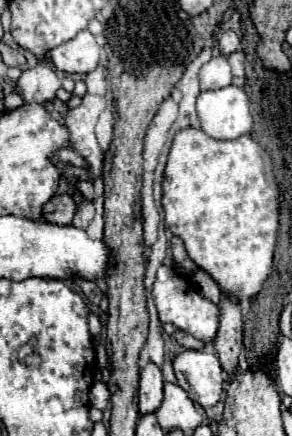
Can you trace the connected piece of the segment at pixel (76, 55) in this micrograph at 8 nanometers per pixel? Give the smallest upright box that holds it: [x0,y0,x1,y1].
[50,30,100,74]

